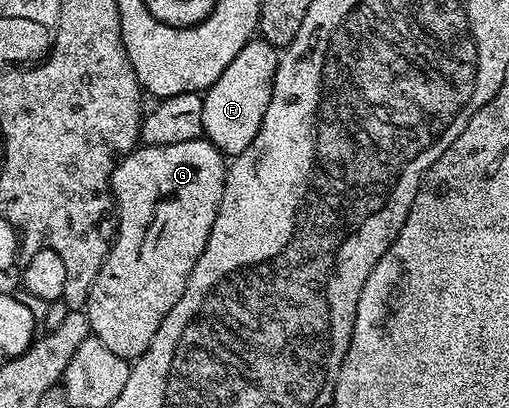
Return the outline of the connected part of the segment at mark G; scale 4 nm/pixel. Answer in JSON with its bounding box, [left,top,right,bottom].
[83,137,226,361]

